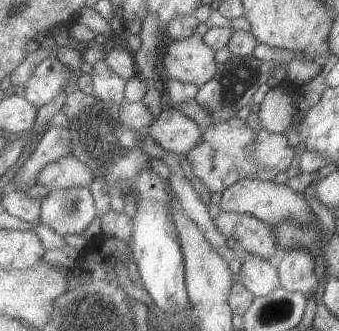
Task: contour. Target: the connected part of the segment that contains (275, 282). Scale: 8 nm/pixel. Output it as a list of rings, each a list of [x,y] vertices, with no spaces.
[[[259,254],[249,255],[239,276],[257,297],[271,295],[280,287],[276,263]]]

